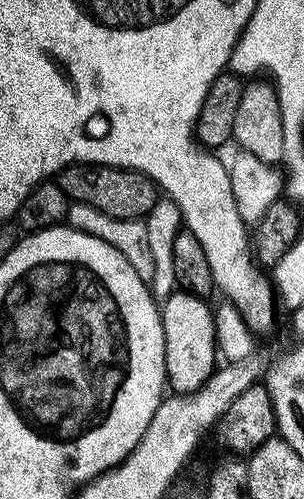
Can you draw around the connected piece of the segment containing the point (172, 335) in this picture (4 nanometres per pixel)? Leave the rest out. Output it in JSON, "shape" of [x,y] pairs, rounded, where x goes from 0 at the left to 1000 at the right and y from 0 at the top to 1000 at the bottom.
{"shape":[[[579,579],[533,607],[526,647],[539,653],[546,691],[546,768],[586,792],[622,792],[648,784],[717,735],[711,635],[701,617],[684,617],[671,607],[681,605],[661,593],[635,591],[615,579]]]}

